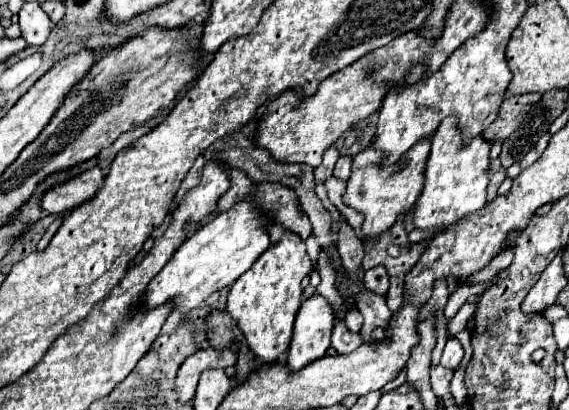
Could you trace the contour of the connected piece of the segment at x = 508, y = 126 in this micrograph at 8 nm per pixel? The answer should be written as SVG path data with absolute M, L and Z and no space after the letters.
M520 94L520 96L508 96L498 112L498 118L482 132L484 140L488 140L490 144L496 142L504 142L524 120L524 116L528 114L530 106L534 102L538 102L540 96L538 94Z

